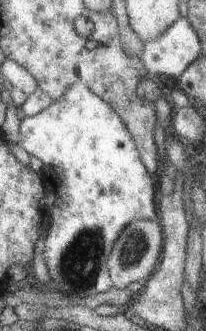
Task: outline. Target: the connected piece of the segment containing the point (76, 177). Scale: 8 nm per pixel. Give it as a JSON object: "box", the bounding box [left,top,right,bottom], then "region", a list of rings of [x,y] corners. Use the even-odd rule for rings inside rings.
{"box":[19,83,159,301],"region":[[[78,83],[67,87],[63,97],[53,101],[45,111],[35,116],[25,116],[21,120],[19,137],[21,149],[35,155],[43,163],[38,173],[45,185],[43,205],[49,231],[46,233],[44,257],[50,281],[40,286],[49,293],[63,293],[68,297],[66,301],[77,301],[109,291],[113,283],[107,260],[123,229],[140,219],[156,222],[159,219],[159,176],[149,173],[143,165],[132,135],[119,115],[93,91]]]}

